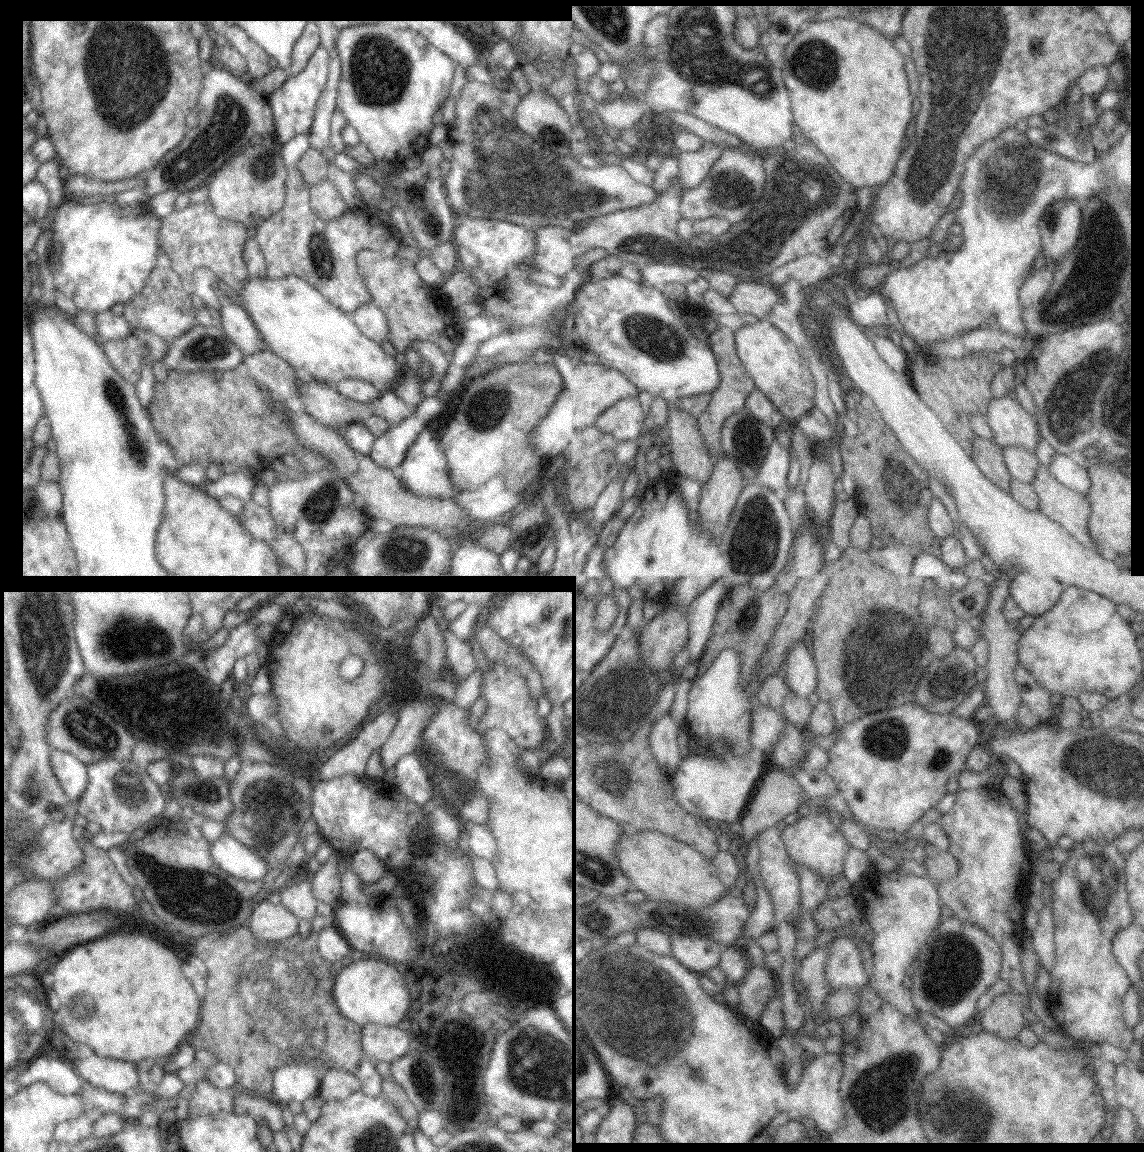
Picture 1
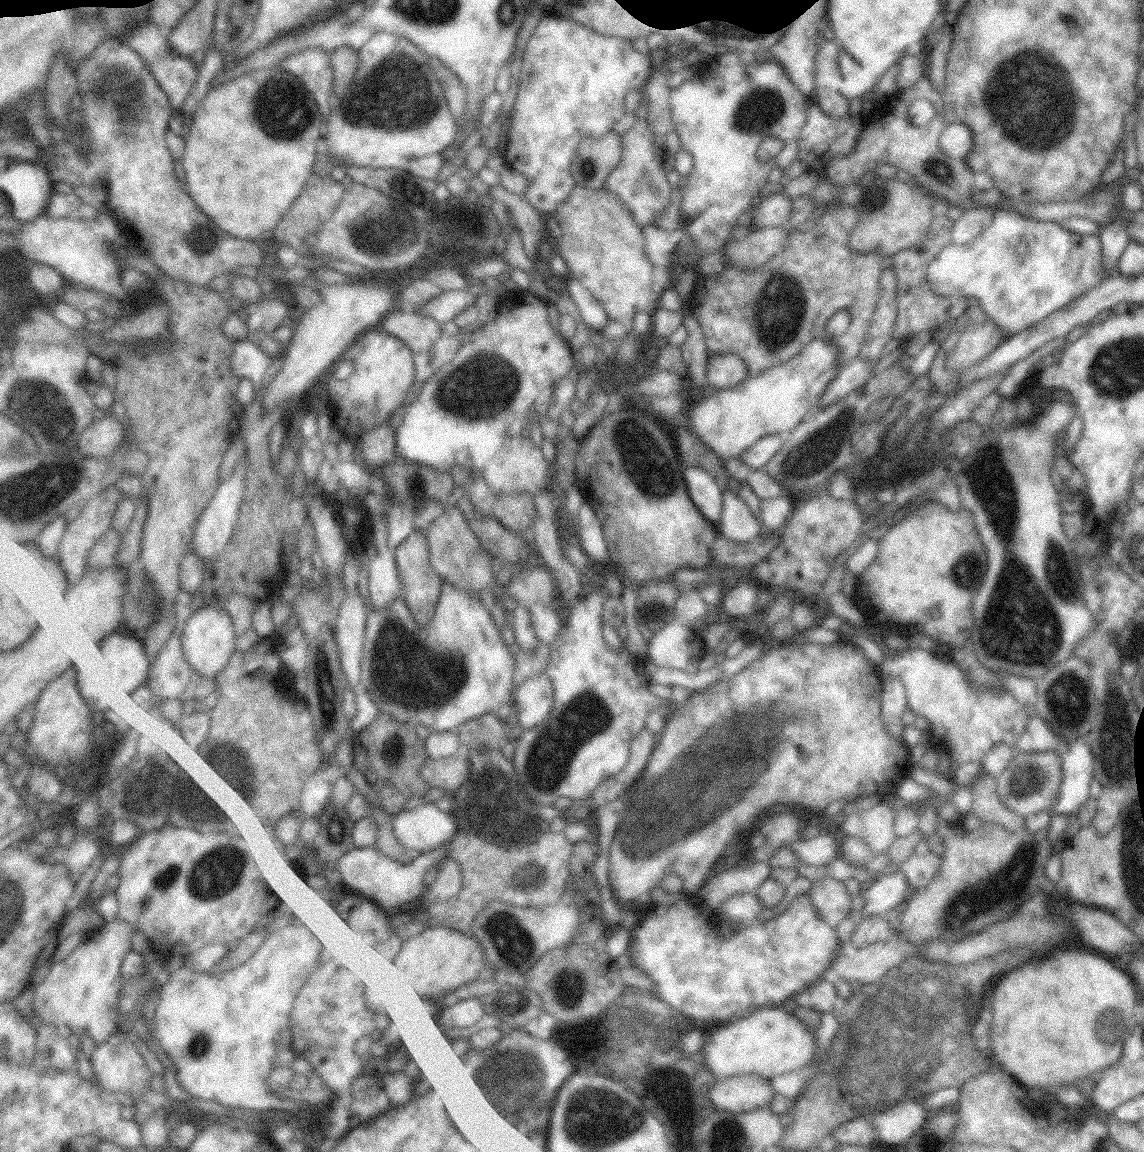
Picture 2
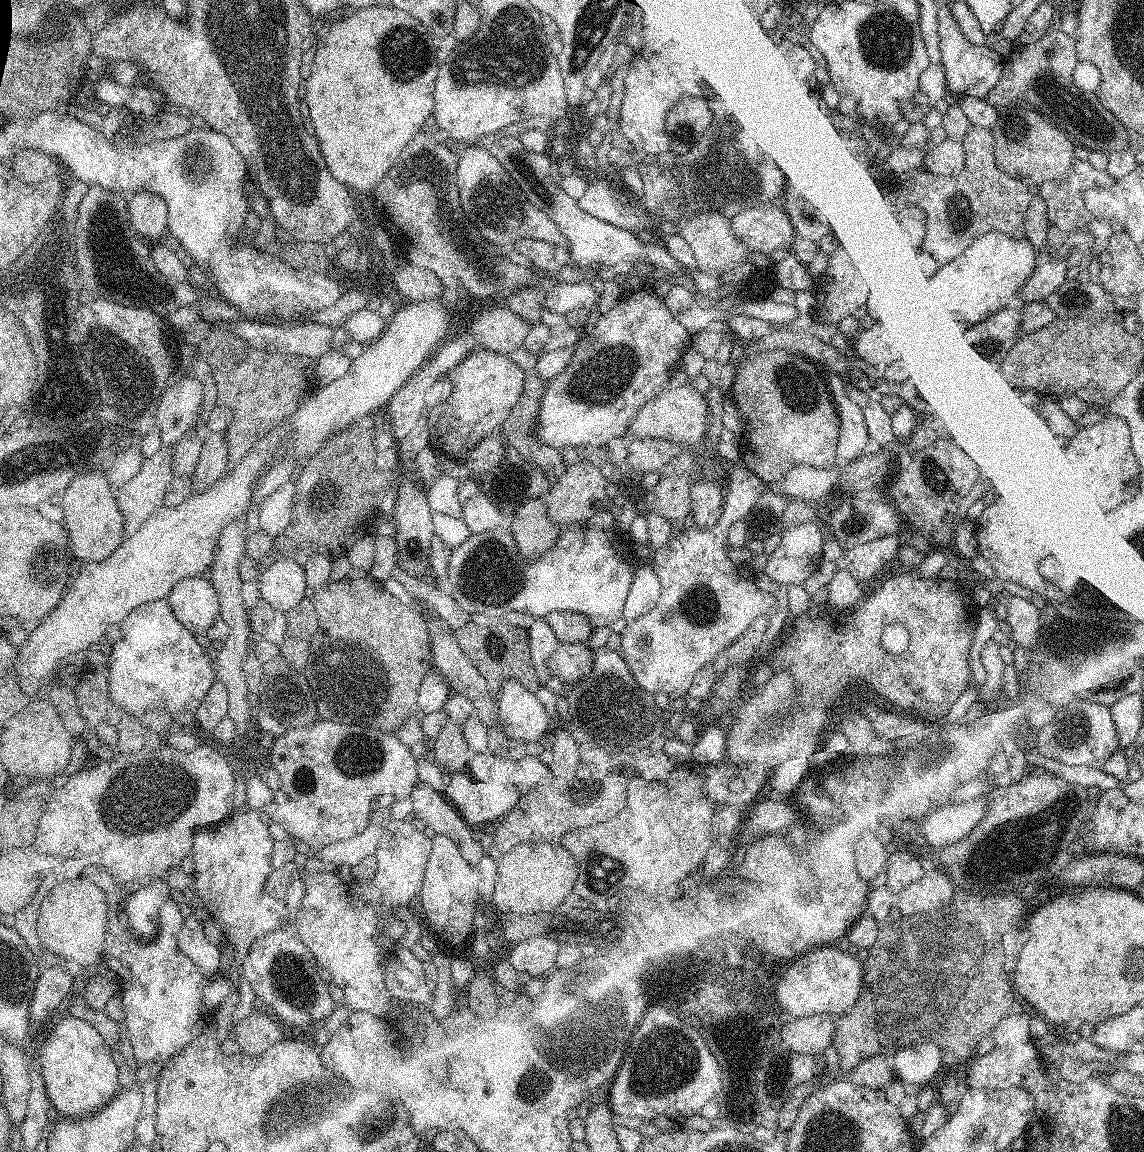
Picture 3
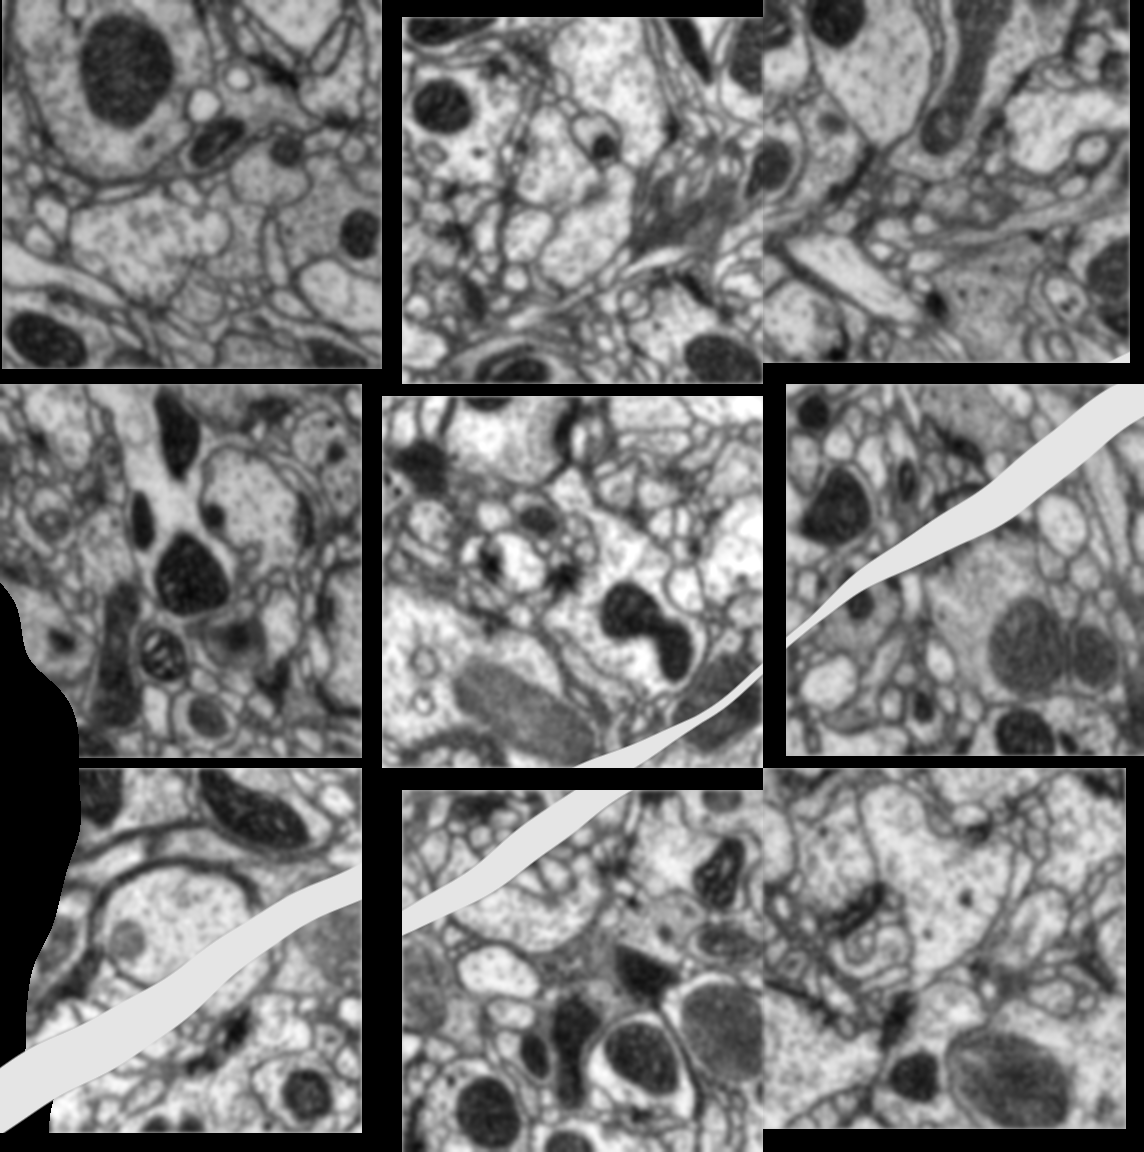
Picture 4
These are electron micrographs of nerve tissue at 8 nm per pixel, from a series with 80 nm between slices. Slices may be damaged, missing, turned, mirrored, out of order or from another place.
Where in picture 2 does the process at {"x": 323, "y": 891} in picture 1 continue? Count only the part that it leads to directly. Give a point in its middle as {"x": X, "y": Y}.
{"x": 832, "y": 903}

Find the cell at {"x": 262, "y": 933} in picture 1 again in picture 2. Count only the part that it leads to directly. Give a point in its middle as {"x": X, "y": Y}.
{"x": 871, "y": 960}

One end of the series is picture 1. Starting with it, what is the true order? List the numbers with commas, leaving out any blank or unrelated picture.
1, 3, 4, 2

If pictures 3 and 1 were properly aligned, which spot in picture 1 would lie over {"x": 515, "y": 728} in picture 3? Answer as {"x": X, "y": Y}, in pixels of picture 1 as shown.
{"x": 715, "y": 718}

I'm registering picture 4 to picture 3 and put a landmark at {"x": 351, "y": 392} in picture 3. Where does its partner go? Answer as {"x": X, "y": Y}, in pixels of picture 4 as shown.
{"x": 903, "y": 305}

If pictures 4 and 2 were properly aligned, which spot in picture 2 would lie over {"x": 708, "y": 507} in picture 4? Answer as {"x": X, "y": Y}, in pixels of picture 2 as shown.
{"x": 497, "y": 606}

